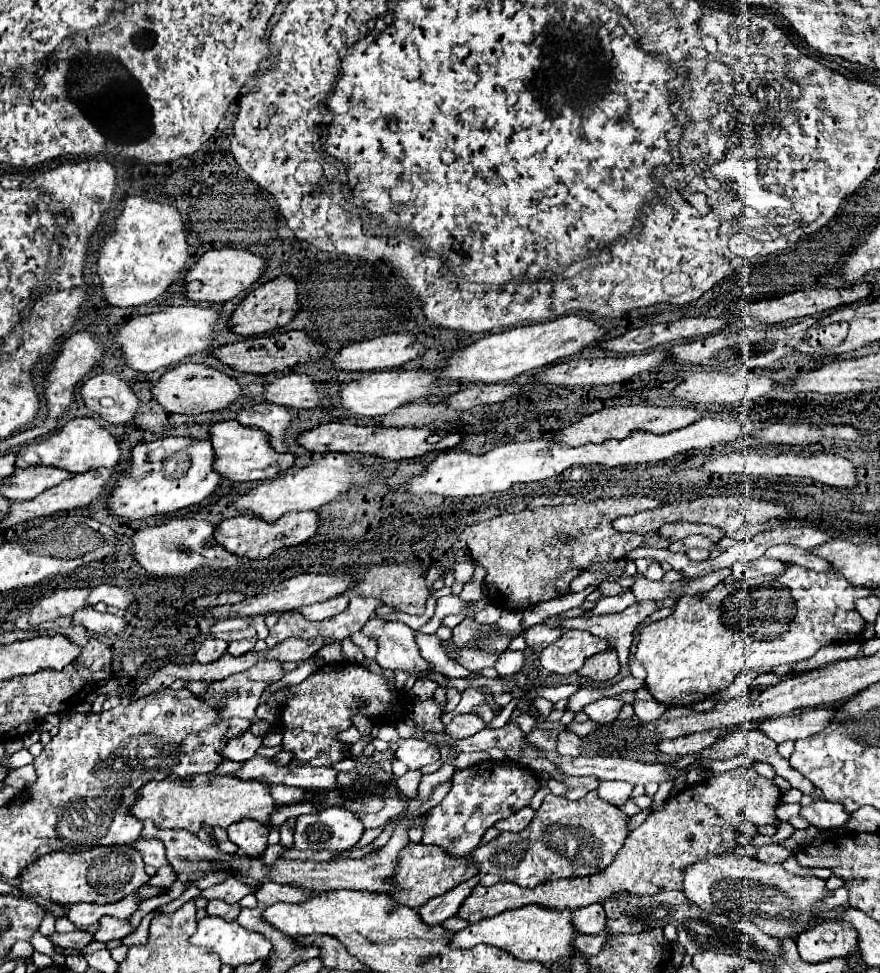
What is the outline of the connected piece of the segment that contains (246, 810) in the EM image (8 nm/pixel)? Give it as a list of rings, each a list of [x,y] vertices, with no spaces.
[[[232,774],[224,776],[190,776],[186,780],[166,778],[162,782],[148,782],[140,788],[140,798],[136,800],[132,814],[138,820],[154,820],[158,828],[182,828],[198,834],[202,826],[228,828],[244,818],[252,818],[262,826],[270,828],[270,816],[280,806],[270,796],[270,784],[256,780],[240,780]]]

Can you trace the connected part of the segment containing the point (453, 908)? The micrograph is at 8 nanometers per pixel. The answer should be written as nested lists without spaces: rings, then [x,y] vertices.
[[[478,876],[470,878],[468,882],[464,884],[458,884],[456,888],[452,888],[450,892],[442,894],[442,896],[436,896],[432,900],[428,900],[420,910],[418,910],[418,916],[422,918],[424,924],[430,924],[430,926],[436,926],[436,924],[442,924],[444,920],[448,920],[450,916],[454,916],[454,912],[458,912],[462,900],[472,892],[472,888],[478,884]]]

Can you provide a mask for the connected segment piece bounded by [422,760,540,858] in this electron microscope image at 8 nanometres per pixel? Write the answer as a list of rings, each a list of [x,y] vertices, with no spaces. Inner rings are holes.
[[[488,760],[466,770],[456,770],[452,790],[428,814],[422,844],[438,846],[454,858],[466,858],[482,842],[482,836],[490,826],[524,808],[538,788],[538,774],[530,768],[520,768],[510,760],[504,760],[502,764]]]

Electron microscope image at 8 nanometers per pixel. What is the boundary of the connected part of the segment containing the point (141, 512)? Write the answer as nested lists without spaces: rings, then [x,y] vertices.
[[[160,438],[136,444],[130,452],[126,472],[116,480],[114,490],[106,498],[108,514],[126,520],[142,520],[156,514],[170,514],[180,508],[202,502],[224,480],[212,468],[214,450],[210,440]]]

